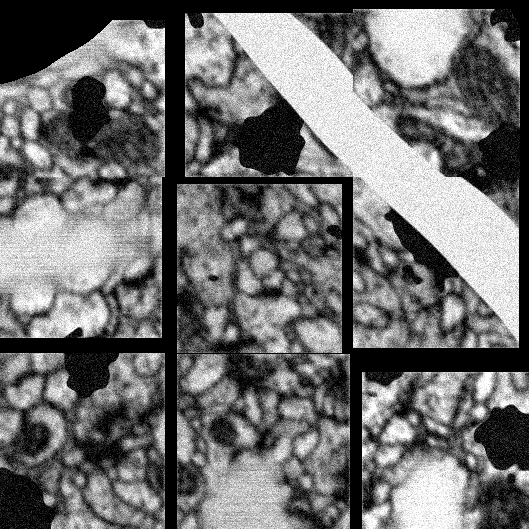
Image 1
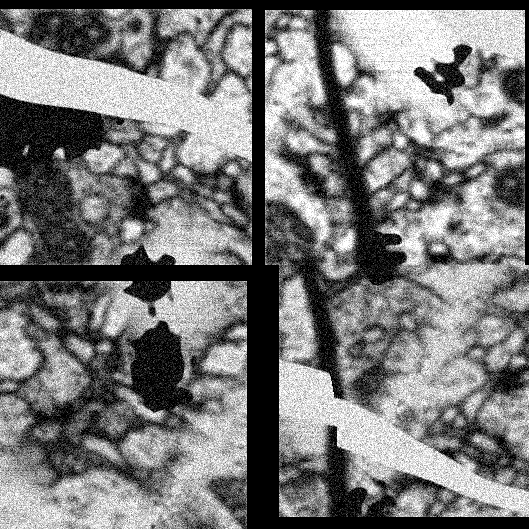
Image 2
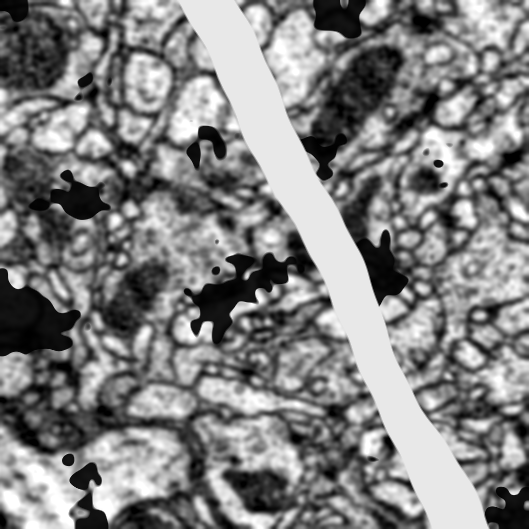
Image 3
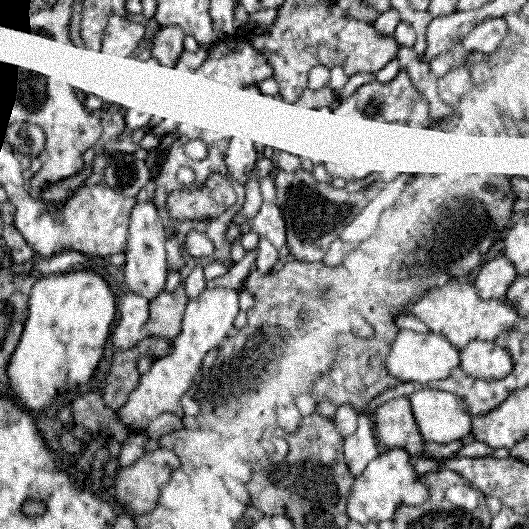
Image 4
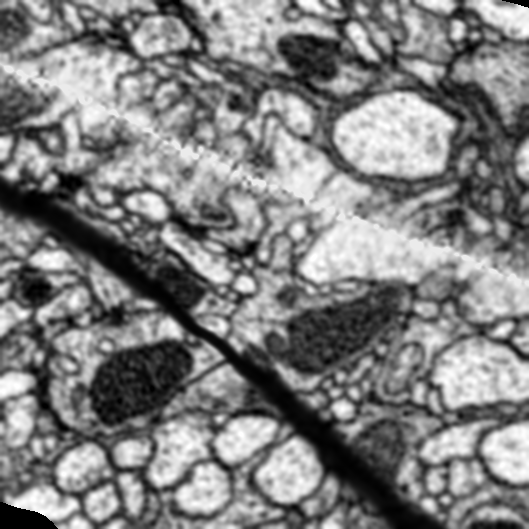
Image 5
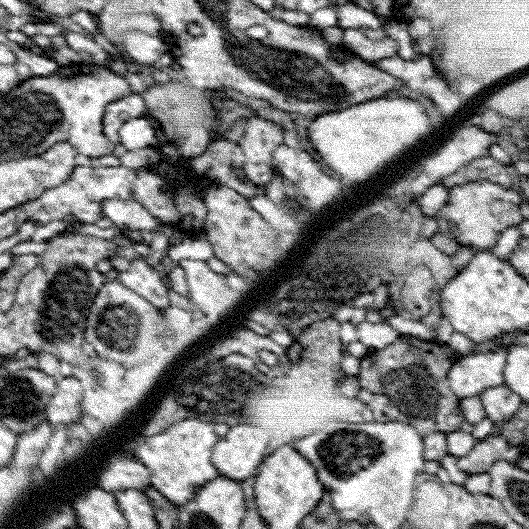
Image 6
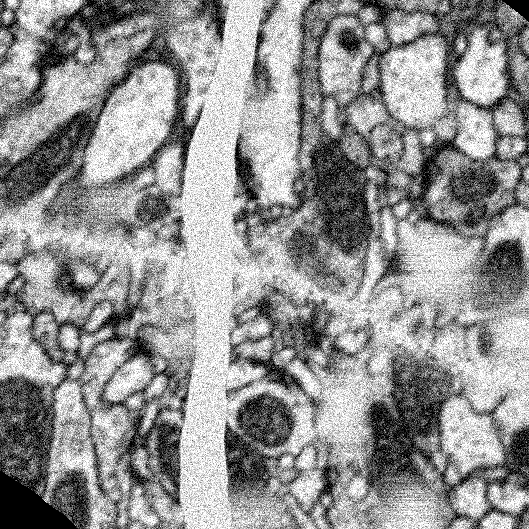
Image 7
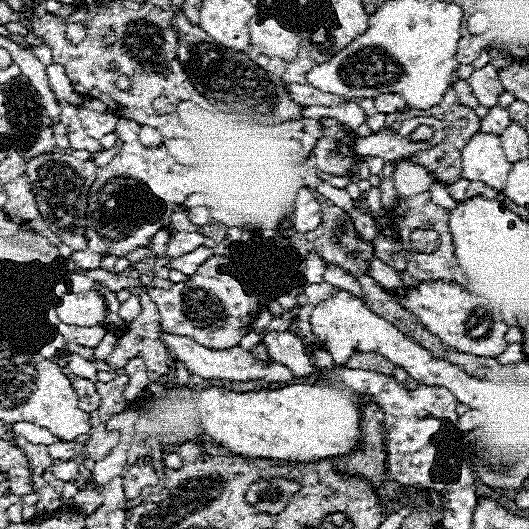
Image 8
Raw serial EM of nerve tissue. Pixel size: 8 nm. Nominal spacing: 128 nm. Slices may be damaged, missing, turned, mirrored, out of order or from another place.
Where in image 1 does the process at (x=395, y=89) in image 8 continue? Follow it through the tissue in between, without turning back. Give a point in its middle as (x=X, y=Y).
(x=40, y=157)

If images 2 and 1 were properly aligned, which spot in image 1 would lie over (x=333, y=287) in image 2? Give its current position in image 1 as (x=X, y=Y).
(x=65, y=426)

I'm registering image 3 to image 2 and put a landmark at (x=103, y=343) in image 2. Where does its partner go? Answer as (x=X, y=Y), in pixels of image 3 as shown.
(x=98, y=303)

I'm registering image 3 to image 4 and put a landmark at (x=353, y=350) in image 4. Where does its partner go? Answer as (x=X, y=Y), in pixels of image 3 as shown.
(x=186, y=168)

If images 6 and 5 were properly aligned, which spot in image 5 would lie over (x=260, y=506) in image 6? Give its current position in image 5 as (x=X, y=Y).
(x=240, y=501)

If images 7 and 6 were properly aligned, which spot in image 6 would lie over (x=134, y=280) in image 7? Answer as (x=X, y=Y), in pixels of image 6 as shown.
(x=206, y=179)

